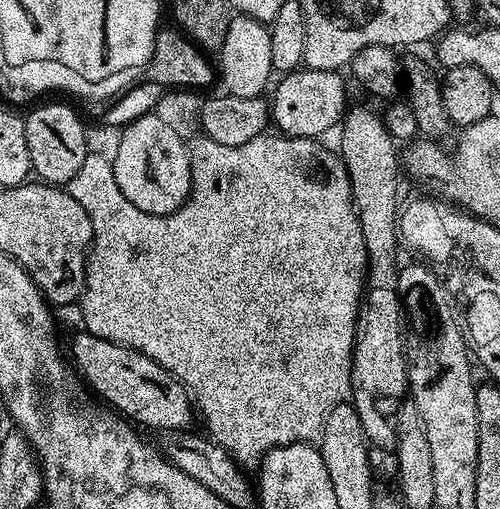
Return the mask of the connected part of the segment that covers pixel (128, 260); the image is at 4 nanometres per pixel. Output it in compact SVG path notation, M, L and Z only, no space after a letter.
M266 132L255 136L255 140L247 140L247 144L224 146L204 136L198 138L197 143L192 143L189 152L189 163L191 164L191 172L193 173L193 191L189 193L189 198L174 214L148 214L139 208L135 208L135 204L131 204L131 200L127 200L127 196L123 196L123 192L119 192L119 184L115 184L112 157L110 157L108 153L96 154L96 152L90 152L85 155L83 164L79 164L79 172L75 172L75 176L69 181L69 183L73 185L73 190L69 195L75 200L79 200L79 204L83 204L83 208L91 220L91 228L93 229L93 244L89 248L87 261L85 263L85 291L79 299L79 307L81 306L81 318L85 321L84 329L88 331L88 333L99 336L100 338L112 339L114 342L120 342L122 346L129 346L132 350L143 352L148 358L155 360L163 368L167 368L167 372L174 374L174 376L183 383L185 389L189 391L192 401L199 411L200 417L201 414L205 417L205 422L209 425L209 431L207 431L208 437L216 442L218 446L225 449L228 454L232 454L234 458L245 463L251 461L252 458L254 458L254 460L260 459L267 451L274 450L276 446L290 446L296 442L309 442L310 440L316 439L321 433L324 417L327 416L336 405L344 403L346 399L350 397L350 374L353 366L353 349L354 342L357 338L359 311L363 306L363 291L367 286L368 256L365 252L363 232L360 230L360 220L357 218L357 207L353 202L352 184L349 183L349 176L346 173L345 167L341 164L336 164L336 166L330 168L329 175L327 175L326 178L316 178L316 176L305 167L305 162L309 162L313 158L314 139L291 138L282 136L277 132Z

